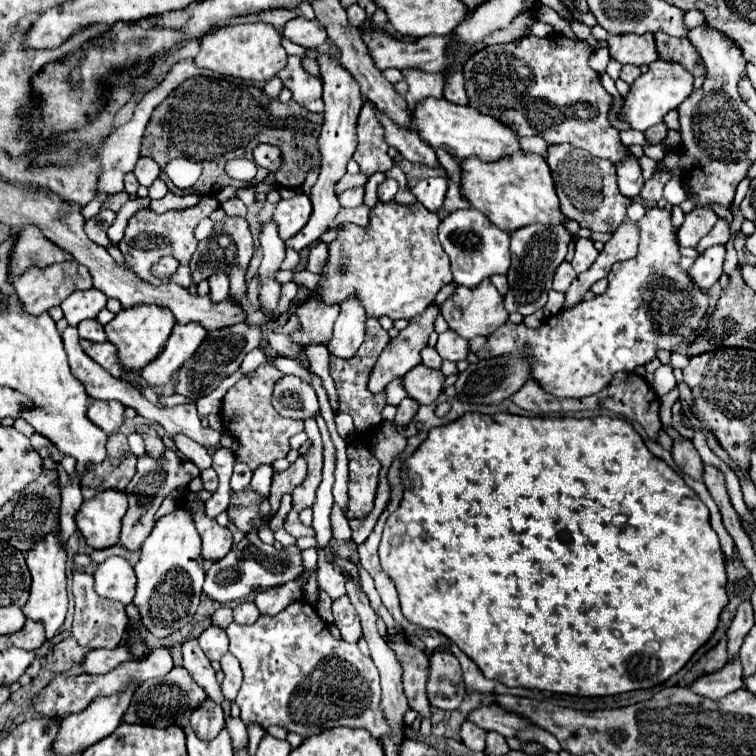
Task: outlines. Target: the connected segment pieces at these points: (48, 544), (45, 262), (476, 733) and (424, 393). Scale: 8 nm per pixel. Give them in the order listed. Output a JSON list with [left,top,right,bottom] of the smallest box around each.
[[23,532,67,640],[9,226,73,276],[461,722,487,752],[403,364,445,404]]

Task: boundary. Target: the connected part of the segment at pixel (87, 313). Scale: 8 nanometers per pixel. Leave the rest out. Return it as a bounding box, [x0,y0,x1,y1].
[61,288,107,326]

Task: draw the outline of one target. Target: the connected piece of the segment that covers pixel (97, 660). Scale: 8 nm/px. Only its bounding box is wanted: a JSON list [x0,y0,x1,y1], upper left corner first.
[83,646,133,674]

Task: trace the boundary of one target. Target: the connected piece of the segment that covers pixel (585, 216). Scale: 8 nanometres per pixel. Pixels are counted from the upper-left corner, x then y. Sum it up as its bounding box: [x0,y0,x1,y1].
[545,144,631,232]

